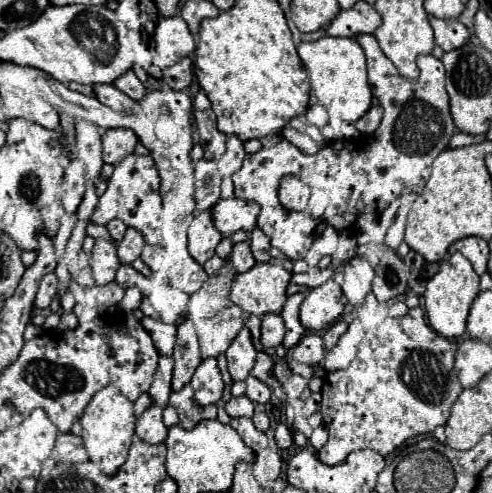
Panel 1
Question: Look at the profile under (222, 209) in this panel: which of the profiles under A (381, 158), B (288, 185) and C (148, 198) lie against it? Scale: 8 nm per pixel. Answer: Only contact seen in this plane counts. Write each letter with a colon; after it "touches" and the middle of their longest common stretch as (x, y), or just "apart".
A: touches (255, 202)
B: apart
C: apart

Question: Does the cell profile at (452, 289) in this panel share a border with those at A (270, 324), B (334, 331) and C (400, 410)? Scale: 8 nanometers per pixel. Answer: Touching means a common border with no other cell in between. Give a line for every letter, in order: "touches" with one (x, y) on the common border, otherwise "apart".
A: apart
B: apart
C: touches (431, 325)

